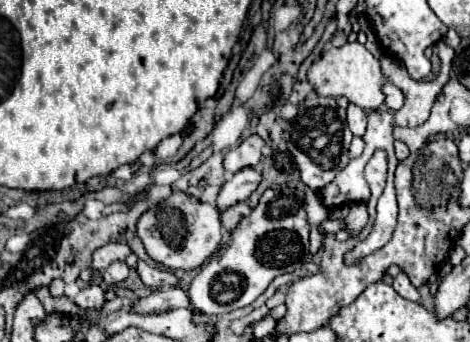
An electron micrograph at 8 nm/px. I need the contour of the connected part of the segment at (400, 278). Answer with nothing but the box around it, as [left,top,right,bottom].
[393,273,419,303]

